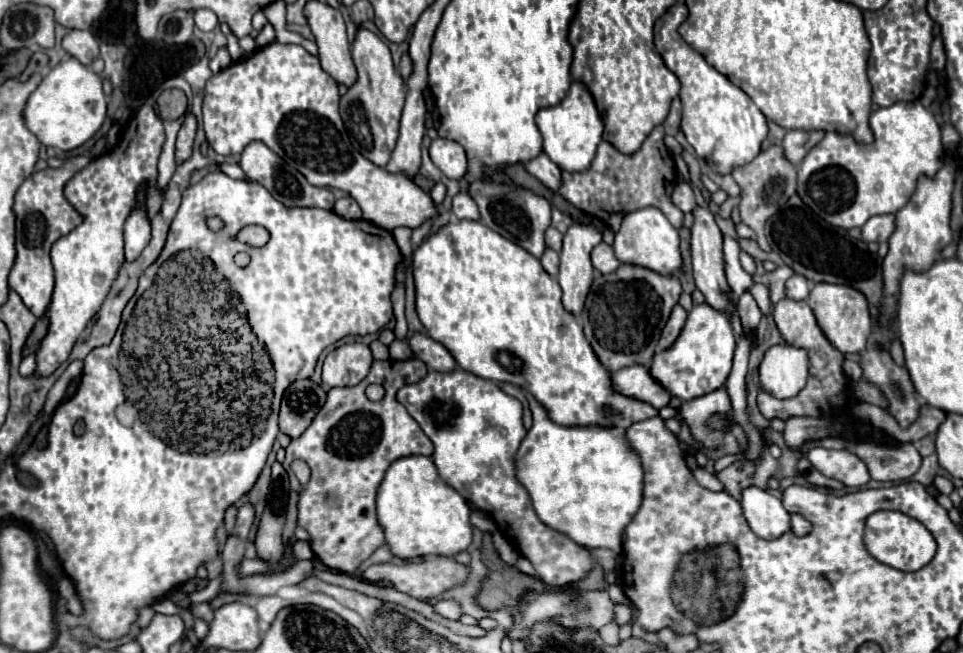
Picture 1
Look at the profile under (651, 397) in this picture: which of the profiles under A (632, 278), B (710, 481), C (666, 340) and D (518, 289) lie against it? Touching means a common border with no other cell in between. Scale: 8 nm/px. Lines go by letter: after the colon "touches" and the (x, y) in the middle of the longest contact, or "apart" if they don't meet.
A: touches (631, 365)
B: apart
C: apart
D: touches (629, 395)

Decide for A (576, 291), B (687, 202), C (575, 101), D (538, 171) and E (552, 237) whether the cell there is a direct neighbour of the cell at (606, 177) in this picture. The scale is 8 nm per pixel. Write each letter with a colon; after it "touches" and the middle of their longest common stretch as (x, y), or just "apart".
A: touches (599, 218)
B: touches (672, 202)
C: touches (583, 169)
D: touches (559, 181)
E: apart

